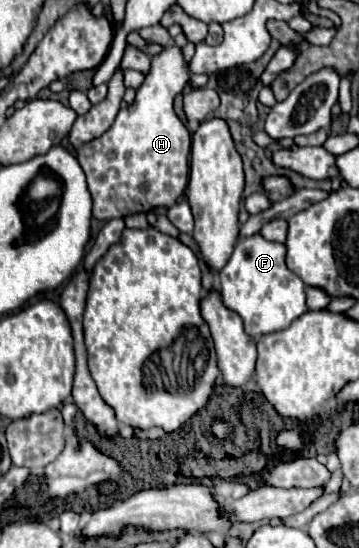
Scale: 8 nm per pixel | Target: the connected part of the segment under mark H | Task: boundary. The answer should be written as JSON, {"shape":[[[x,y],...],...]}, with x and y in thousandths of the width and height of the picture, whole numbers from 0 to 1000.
{"shape":[[[493,80],[454,88],[443,99],[421,106],[421,128],[404,139],[404,150],[382,161],[376,186],[331,201],[315,230],[287,248],[237,259],[214,274],[209,285],[242,318],[242,339],[259,358],[259,394],[270,401],[359,394],[343,391],[343,372],[365,391],[415,387],[437,376],[476,380],[493,369],[493,361],[504,361],[504,354],[515,350],[526,328],[532,245],[493,215],[482,201],[482,179],[499,168],[510,168],[510,161],[526,153],[526,142],[532,142],[532,128],[526,128],[526,113],[510,106],[510,91]]]}

